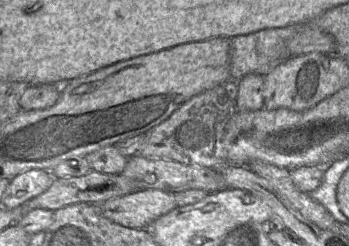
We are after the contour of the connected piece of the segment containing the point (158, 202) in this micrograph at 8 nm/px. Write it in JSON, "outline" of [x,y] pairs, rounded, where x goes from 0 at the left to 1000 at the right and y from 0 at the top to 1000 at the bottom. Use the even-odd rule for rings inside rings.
{"outline":[[[458,768],[395,772],[281,829],[292,874],[327,907],[372,927],[421,927],[458,878],[510,841],[501,785]]]}

